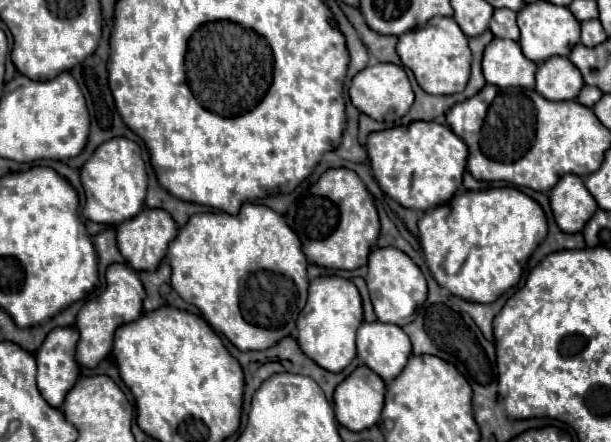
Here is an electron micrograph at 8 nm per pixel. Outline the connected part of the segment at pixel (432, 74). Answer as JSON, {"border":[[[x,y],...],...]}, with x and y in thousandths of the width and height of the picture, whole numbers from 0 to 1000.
{"border":[[[714,36],[707,41],[694,63],[684,63],[678,72],[658,77],[651,86],[651,127],[668,149],[687,199],[700,213],[746,213],[763,199],[763,186],[769,176],[769,140],[773,122],[766,109],[766,86],[750,63],[743,41]]]}

